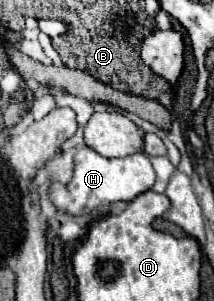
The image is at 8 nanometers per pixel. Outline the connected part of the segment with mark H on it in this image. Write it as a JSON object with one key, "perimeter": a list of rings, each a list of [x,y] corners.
{"perimeter":[[[80,147],[74,153],[72,179],[64,183],[54,183],[50,187],[50,201],[58,211],[68,215],[86,215],[92,211],[104,213],[104,209],[114,201],[132,201],[140,193],[154,185],[154,169],[146,153],[132,153],[118,159],[108,159],[98,155],[90,147]]]}

